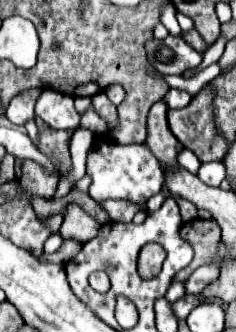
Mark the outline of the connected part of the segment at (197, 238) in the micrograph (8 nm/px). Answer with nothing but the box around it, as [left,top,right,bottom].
[174,219,220,283]

